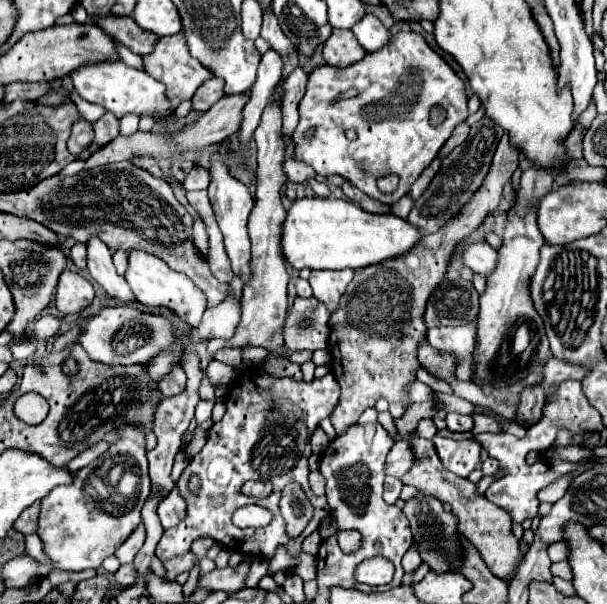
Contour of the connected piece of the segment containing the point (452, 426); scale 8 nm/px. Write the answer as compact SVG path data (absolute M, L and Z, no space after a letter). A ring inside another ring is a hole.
M449 412L447 414L447 428L451 432L469 432L469 430L473 430L473 418L457 414L457 412Z

